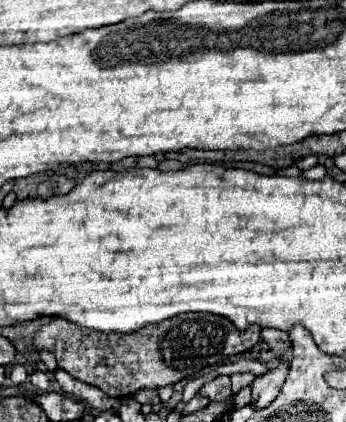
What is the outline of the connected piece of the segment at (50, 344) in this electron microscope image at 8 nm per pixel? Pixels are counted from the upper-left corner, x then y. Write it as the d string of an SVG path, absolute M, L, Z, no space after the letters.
M208 312L178 314L174 318L160 322L160 324L148 324L148 326L140 328L138 332L130 332L130 334L96 332L90 328L80 328L78 324L72 324L64 318L52 318L46 326L42 326L36 332L34 348L36 350L50 350L56 356L58 368L66 370L72 378L86 382L90 386L96 386L112 398L124 398L124 396L136 394L142 388L162 388L168 384L176 384L182 378L188 378L194 372L200 372L208 366L214 366L228 356L242 354L242 352L250 350L260 340L260 330L262 328L258 328L258 326L238 330L230 320L216 316L216 314L208 314Z

